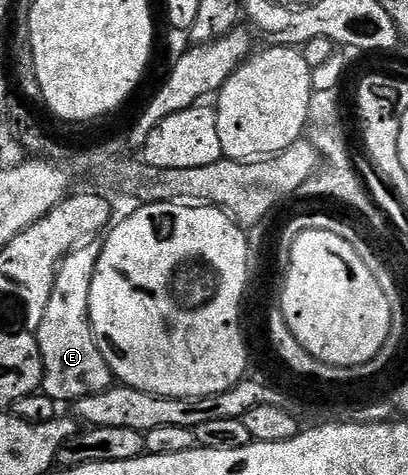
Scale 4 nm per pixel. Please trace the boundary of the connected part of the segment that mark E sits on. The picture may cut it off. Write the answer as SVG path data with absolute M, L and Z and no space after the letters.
M83 242L66 255L58 267L48 310L44 310L44 318L40 318L36 335L42 359L41 391L54 400L73 402L88 398L108 390L115 383L114 371L108 366L104 354L100 354L90 325L90 291L99 251L97 243Z

